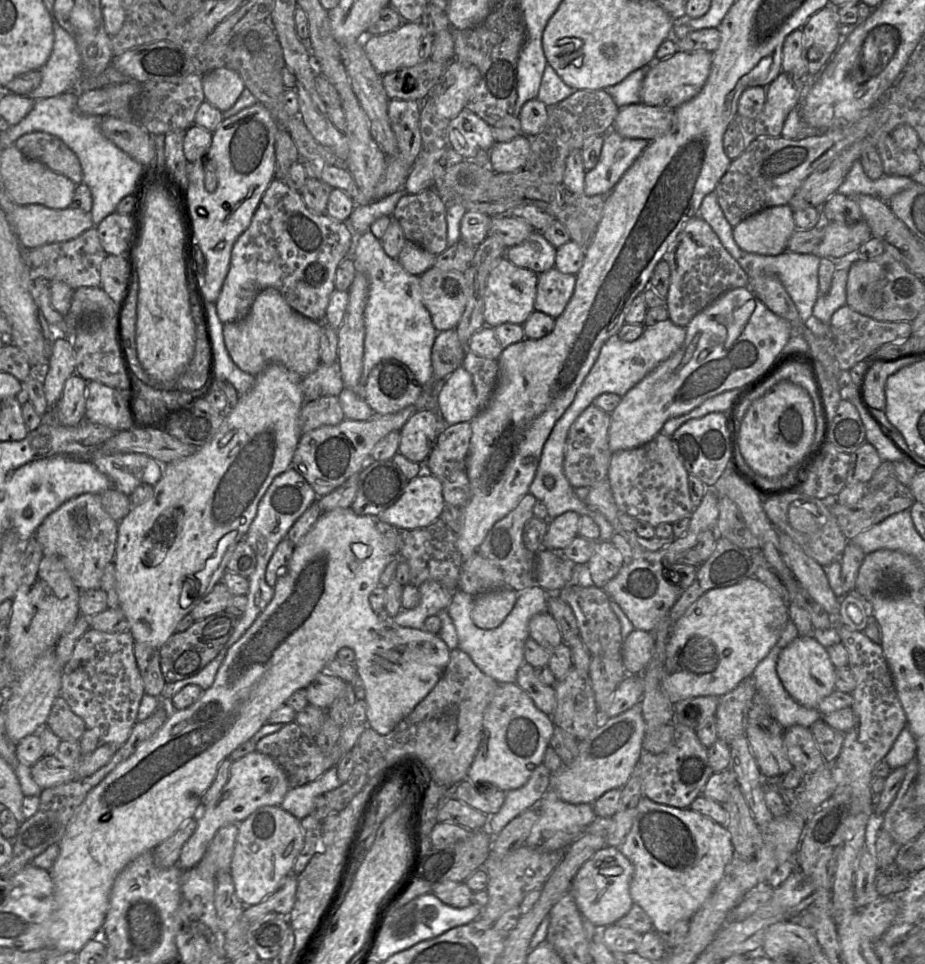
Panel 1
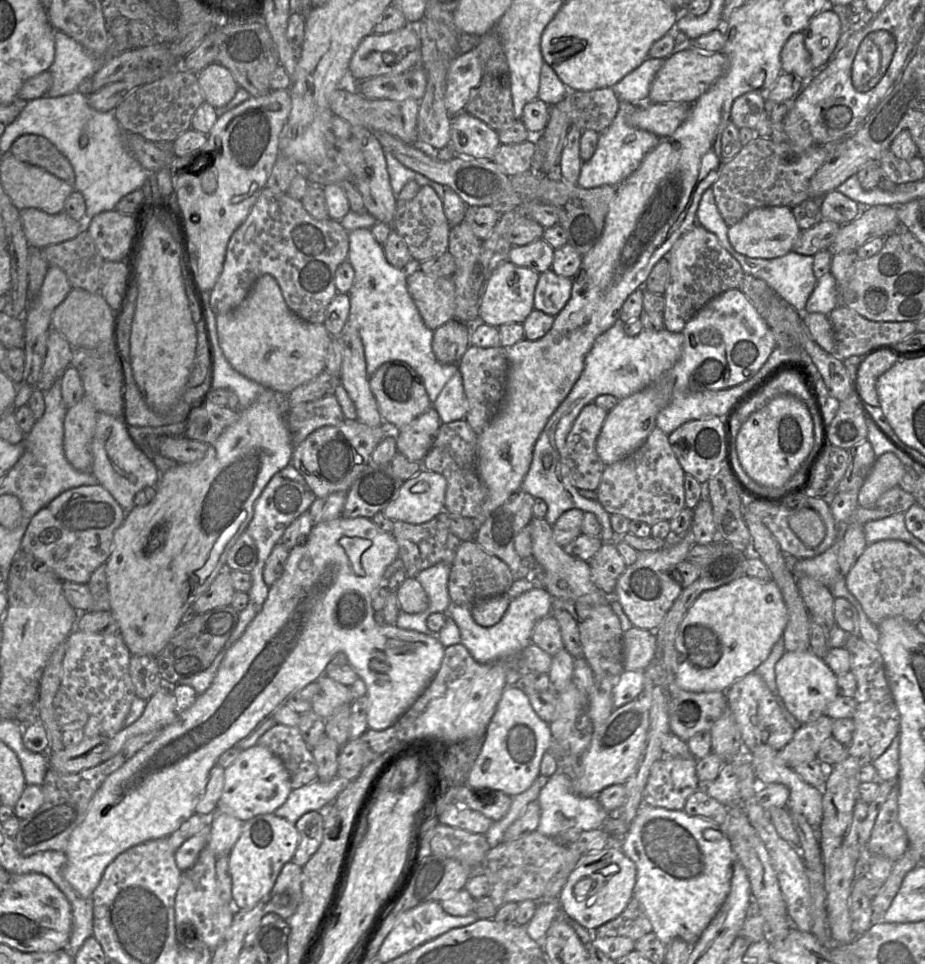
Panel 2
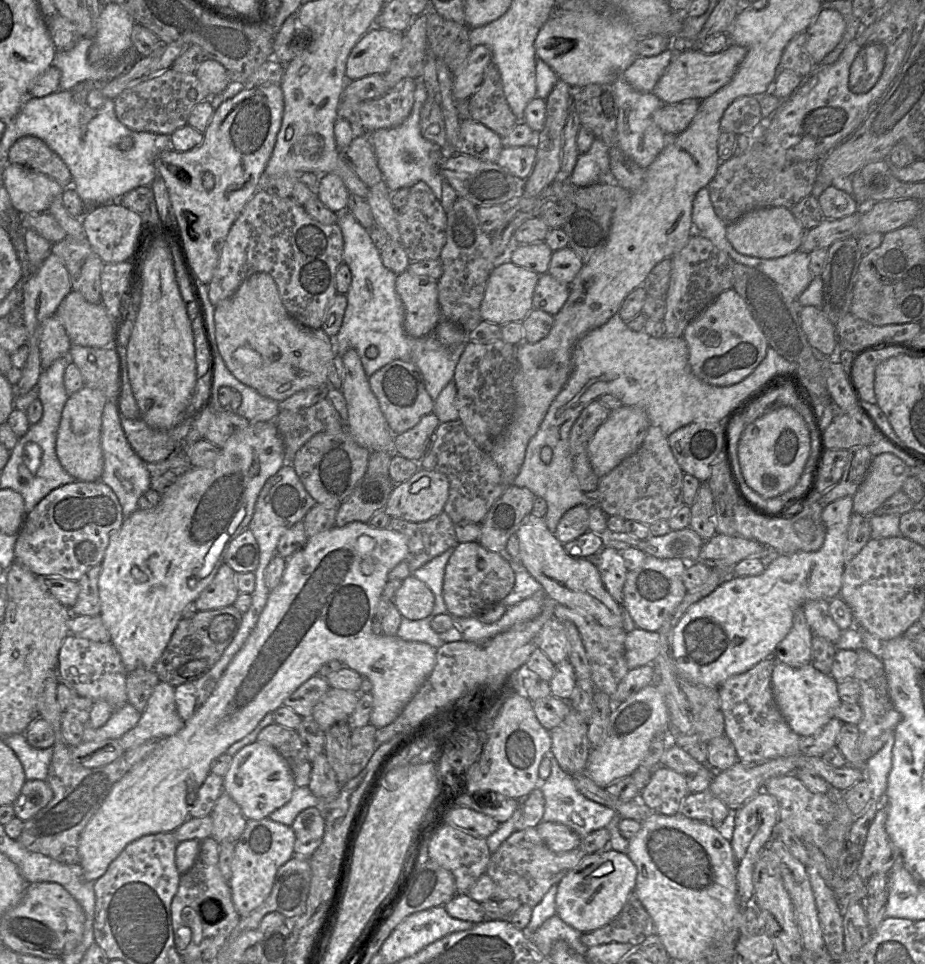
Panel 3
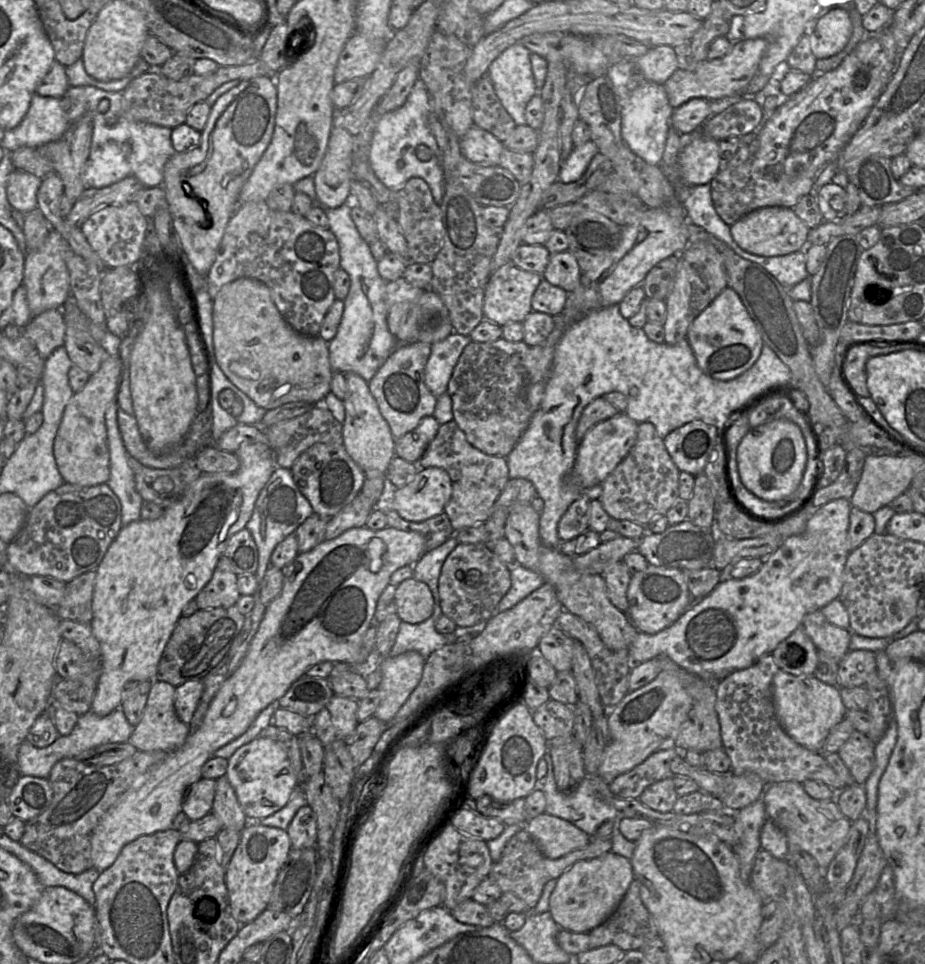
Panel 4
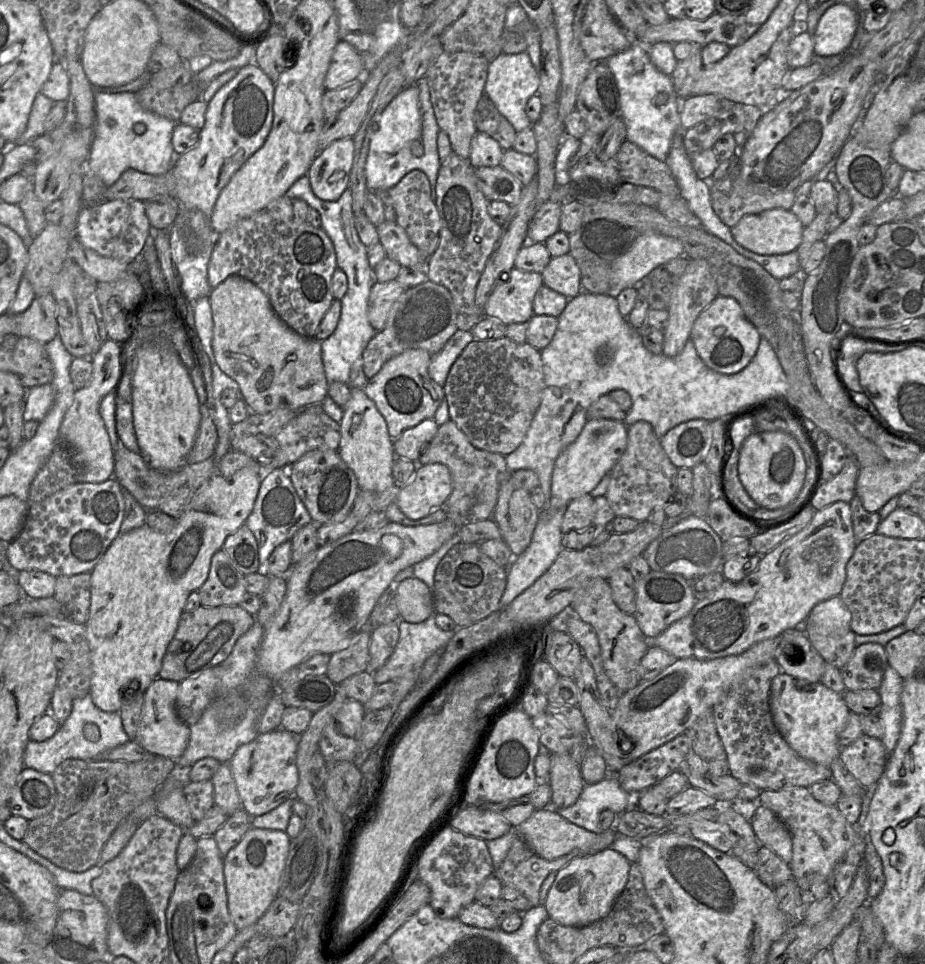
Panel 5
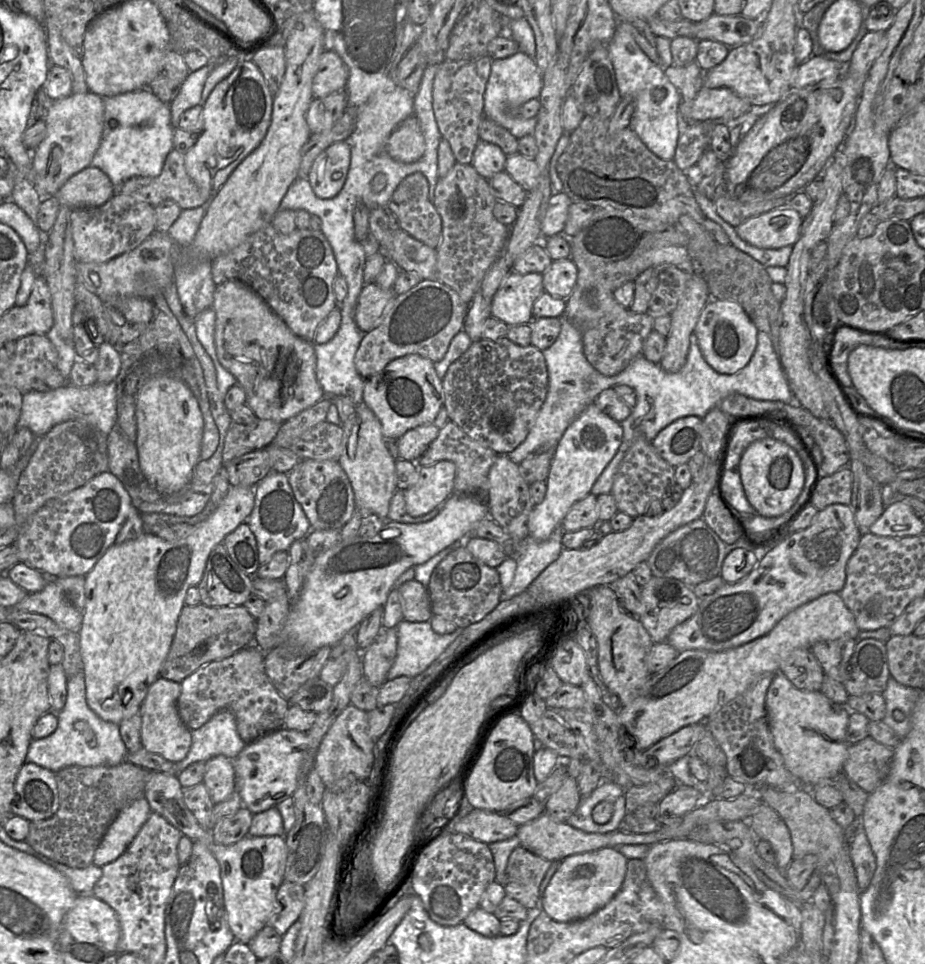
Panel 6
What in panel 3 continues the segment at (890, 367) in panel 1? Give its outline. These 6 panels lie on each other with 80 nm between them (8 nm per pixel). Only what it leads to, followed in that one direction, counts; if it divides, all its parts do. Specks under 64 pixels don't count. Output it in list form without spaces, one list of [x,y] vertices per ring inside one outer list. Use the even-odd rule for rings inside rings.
[[[889,348],[867,352],[856,360],[851,373],[863,400],[877,404],[874,393],[875,369],[881,362],[896,355],[897,350]]]

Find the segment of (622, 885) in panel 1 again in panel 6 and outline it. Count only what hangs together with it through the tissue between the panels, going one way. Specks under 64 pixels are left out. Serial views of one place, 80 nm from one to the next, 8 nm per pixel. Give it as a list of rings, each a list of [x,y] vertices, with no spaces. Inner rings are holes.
[[[613,847],[564,858],[542,895],[541,909],[558,922],[570,922],[590,916],[618,892],[625,879],[627,862],[628,859]]]

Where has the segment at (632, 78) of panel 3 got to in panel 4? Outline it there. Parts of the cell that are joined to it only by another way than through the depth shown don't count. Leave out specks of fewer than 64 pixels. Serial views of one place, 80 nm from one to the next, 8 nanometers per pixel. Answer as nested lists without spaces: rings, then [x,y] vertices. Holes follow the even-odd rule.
[[[669,45],[649,48],[643,56],[635,59],[635,63],[647,80],[660,85],[678,69],[674,47]]]

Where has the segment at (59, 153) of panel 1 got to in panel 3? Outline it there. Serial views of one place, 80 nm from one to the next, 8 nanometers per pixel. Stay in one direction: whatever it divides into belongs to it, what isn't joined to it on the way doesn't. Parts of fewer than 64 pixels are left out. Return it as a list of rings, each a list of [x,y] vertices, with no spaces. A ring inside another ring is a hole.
[[[23,136],[11,147],[7,162],[28,167],[57,181],[64,188],[72,186],[72,176],[64,161],[35,136]]]

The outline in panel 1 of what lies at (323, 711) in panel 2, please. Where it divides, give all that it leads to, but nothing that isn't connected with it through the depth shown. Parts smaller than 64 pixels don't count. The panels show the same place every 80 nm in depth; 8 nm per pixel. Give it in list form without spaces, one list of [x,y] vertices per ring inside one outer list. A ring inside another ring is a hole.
[[[320,672],[306,687],[308,703],[327,710],[345,686],[346,682],[339,677]]]

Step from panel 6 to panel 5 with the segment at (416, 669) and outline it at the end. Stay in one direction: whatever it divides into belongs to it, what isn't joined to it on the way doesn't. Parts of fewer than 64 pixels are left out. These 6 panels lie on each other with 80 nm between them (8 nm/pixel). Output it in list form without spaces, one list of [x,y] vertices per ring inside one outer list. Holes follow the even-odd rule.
[[[436,614],[420,623],[398,620],[397,645],[387,662],[373,673],[377,685],[395,681],[411,670],[419,670],[433,653],[444,649],[456,631],[440,629],[435,623]]]

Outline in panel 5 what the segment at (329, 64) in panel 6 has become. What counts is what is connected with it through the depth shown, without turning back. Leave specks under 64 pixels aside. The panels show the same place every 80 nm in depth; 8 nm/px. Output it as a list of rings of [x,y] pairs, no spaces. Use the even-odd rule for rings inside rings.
[[[340,41],[334,49],[324,79],[325,90],[334,90],[361,79],[363,71],[363,62],[359,53],[351,44]]]

